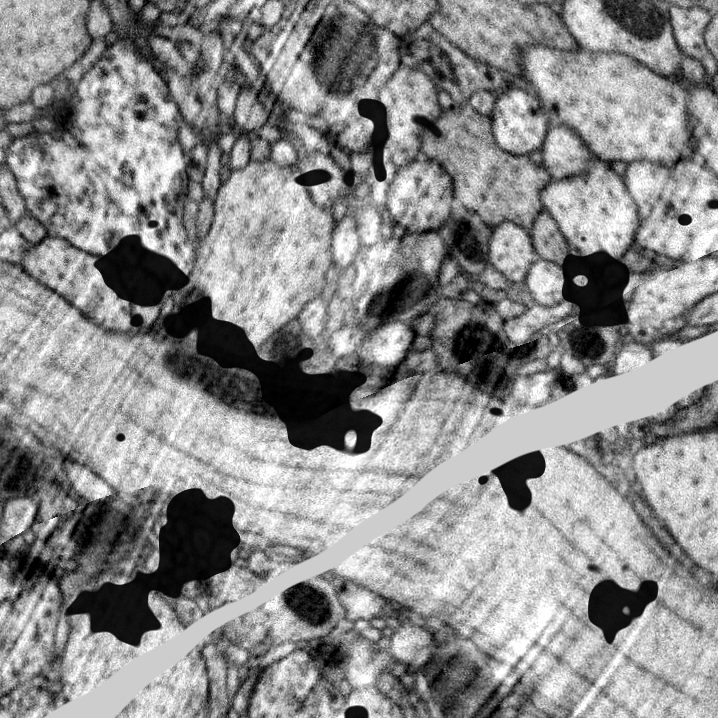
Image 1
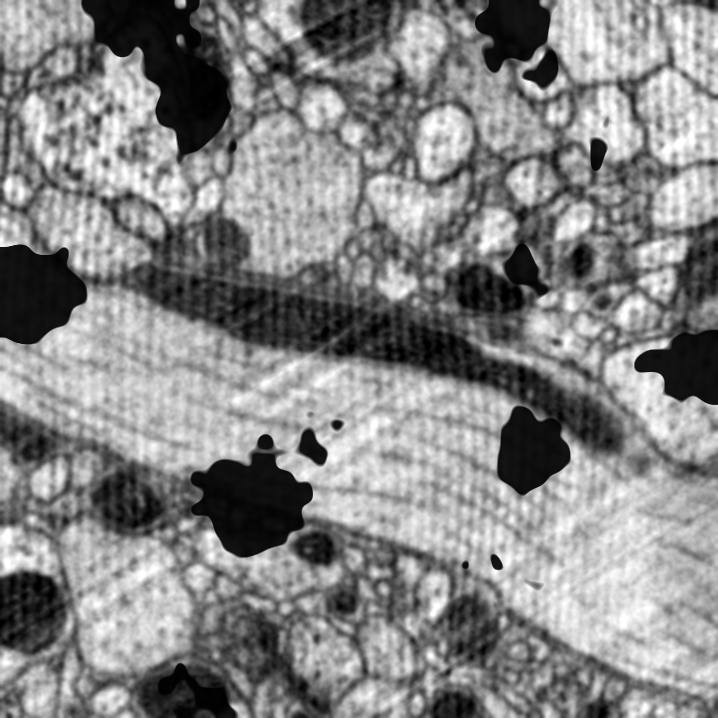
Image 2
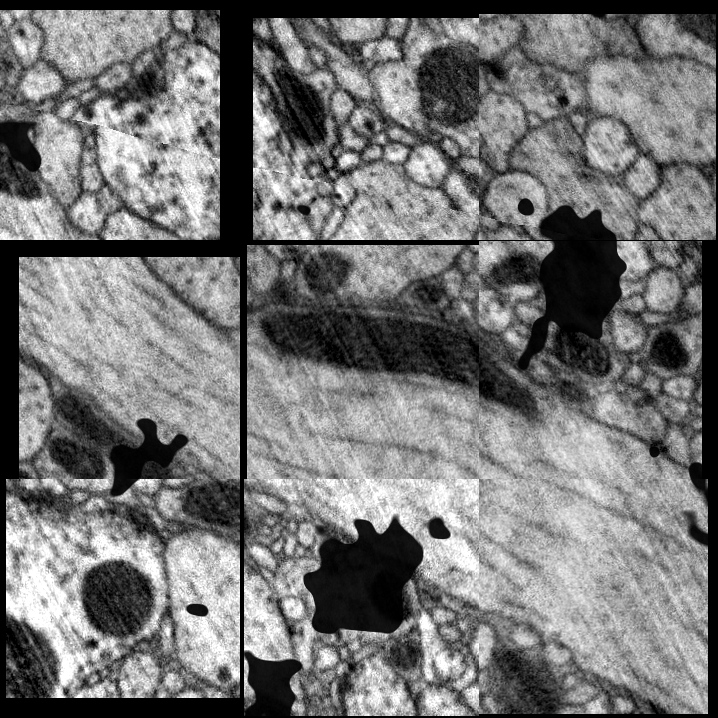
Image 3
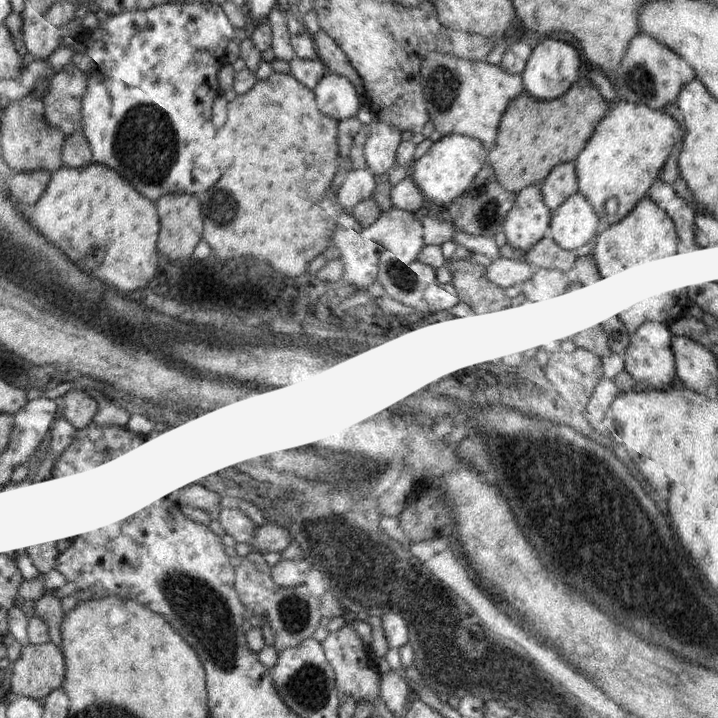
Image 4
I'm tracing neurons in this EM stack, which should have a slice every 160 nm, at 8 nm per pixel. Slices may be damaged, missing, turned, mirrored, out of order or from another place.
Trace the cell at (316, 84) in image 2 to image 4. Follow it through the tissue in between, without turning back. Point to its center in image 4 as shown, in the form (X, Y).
(381, 151)

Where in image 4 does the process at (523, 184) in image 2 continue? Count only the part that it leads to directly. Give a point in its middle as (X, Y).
(528, 222)

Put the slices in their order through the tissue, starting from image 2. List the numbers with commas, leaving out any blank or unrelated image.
2, 3, 1, 4

